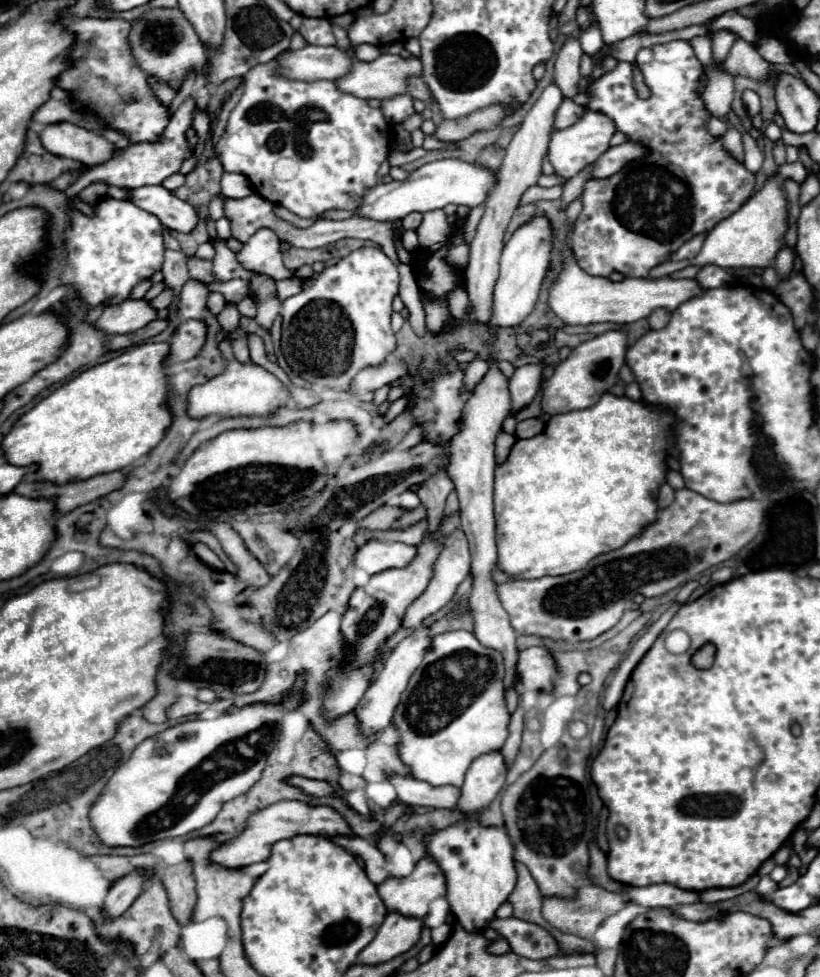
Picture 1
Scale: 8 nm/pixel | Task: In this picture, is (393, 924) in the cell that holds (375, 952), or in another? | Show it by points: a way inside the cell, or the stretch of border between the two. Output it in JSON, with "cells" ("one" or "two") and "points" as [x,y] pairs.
{"cells":"one","points":[[380,936]]}

